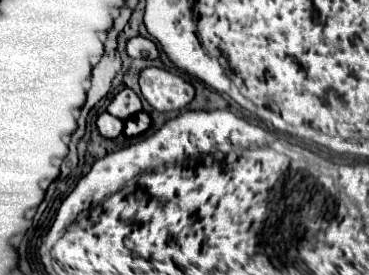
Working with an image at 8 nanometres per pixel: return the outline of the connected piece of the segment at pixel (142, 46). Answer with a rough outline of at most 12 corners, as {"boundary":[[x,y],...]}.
{"boundary":[[134,37],[126,45],[130,57],[156,59],[152,39]]}

